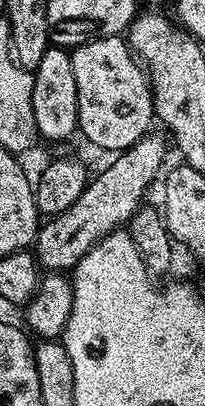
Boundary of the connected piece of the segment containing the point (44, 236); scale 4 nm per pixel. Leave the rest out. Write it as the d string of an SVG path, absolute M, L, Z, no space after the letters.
M146 134L142 136L141 139L137 141L137 143L131 145L130 148L125 149L124 152L116 153L116 155L114 155L112 159L110 159L113 161L111 161L110 164L107 165L106 168L103 169L102 172L98 174L98 176L96 173L96 175L94 175L92 179L90 179L89 183L86 184L85 189L83 190L83 194L79 194L79 198L75 198L75 202L71 206L67 206L67 210L63 210L63 214L59 214L58 216L46 219L44 223L42 223L40 227L38 227L37 238L35 241L35 255L37 257L38 265L40 265L40 267L44 269L46 273L51 273L51 272L59 272L62 274L68 273L70 270L73 269L73 267L76 264L78 264L78 262L80 262L83 259L83 257L87 255L89 251L92 250L94 246L96 246L96 244L98 244L98 242L101 241L101 239L104 236L110 236L112 232L116 232L122 226L128 225L129 219L131 219L131 217L133 217L133 215L136 214L138 208L142 207L144 200L141 199L144 198L145 191L147 191L148 188L152 186L153 179L156 178L157 171L160 170L161 163L163 163L165 160L165 144L163 141L160 140L159 137L153 135L154 134Z

